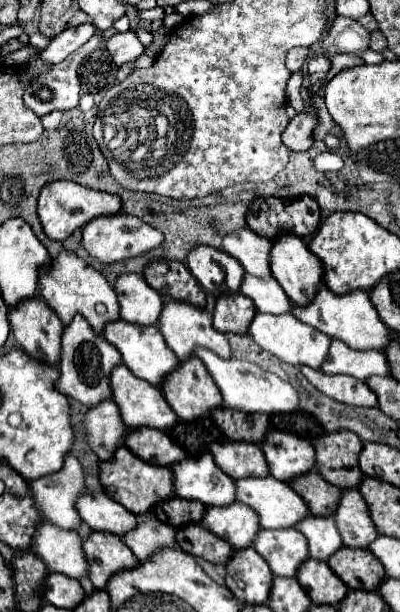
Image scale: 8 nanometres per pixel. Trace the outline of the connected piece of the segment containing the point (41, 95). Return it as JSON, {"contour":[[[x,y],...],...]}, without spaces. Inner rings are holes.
{"contour":[[[96,32],[87,43],[85,43],[71,56],[67,56],[67,60],[51,66],[47,72],[41,72],[39,76],[35,76],[31,80],[31,84],[25,88],[25,104],[27,108],[31,108],[37,116],[45,116],[53,110],[71,110],[77,108],[79,104],[79,96],[81,96],[81,86],[79,86],[79,76],[77,72],[83,60],[96,50],[102,42],[101,32]]]}

